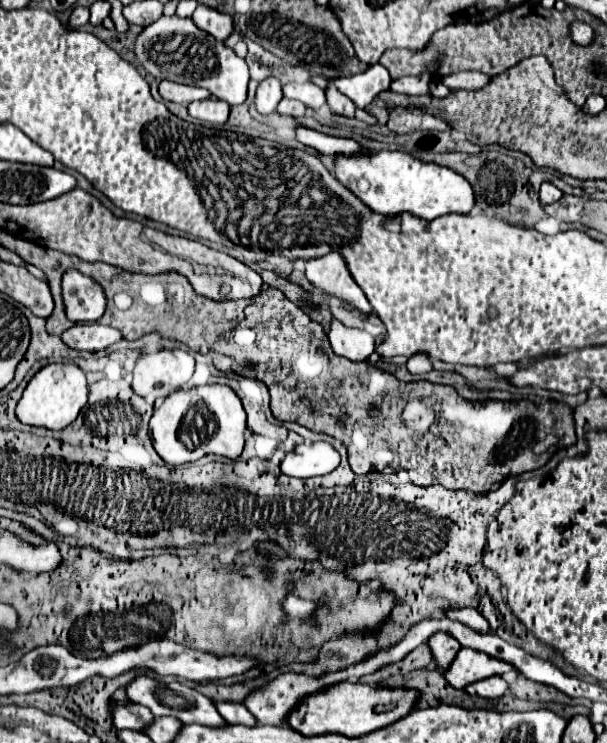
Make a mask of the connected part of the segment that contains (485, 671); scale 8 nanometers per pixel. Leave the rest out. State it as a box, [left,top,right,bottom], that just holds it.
[443,648,513,688]

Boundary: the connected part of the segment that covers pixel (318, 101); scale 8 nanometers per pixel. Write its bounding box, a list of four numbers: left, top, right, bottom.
[283,82,325,108]

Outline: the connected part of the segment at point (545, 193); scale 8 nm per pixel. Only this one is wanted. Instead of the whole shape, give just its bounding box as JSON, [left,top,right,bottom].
[539,182,563,206]

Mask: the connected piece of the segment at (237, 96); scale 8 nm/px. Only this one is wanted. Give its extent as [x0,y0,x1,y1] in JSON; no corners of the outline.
[135,16,249,106]

